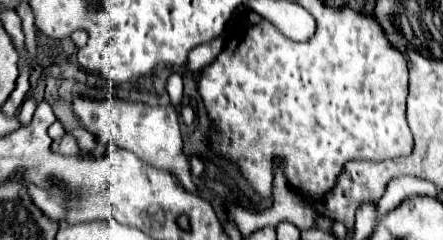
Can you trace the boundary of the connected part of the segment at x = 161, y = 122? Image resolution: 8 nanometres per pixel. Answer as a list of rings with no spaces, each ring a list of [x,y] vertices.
[[[85,96],[73,98],[73,112],[79,116],[85,130],[93,132],[101,146],[119,146],[125,150],[135,152],[139,158],[151,162],[157,168],[175,172],[179,180],[183,182],[183,188],[191,194],[199,194],[193,182],[193,176],[189,172],[187,156],[183,156],[183,142],[179,132],[179,114],[175,106],[151,107],[139,102],[125,102],[118,98],[107,100],[91,100]]]

